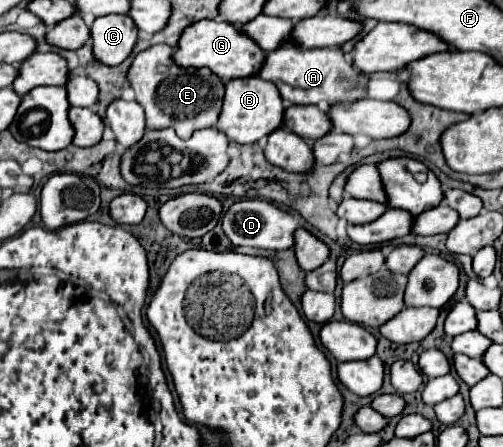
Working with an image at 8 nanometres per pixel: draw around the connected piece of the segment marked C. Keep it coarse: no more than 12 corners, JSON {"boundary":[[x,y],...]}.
{"boundary":[[100,16],[90,26],[94,58],[116,66],[136,44],[130,16]]}

